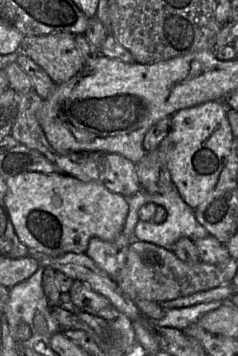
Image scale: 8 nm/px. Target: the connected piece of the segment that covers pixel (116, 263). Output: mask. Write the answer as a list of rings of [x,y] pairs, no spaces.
[[[123,233],[112,242],[93,237],[89,240],[85,254],[114,280],[125,264],[129,245]]]

